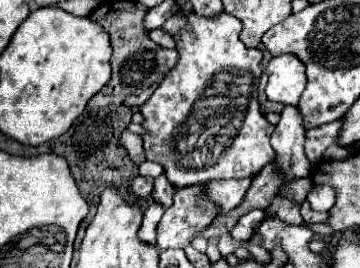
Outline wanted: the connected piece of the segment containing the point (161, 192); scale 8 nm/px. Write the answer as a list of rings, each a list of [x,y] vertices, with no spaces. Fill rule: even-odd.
[[[162,173],[156,183],[154,183],[154,201],[160,201],[164,207],[170,207],[172,201],[174,201],[174,193],[176,193],[176,187],[166,179],[166,173]]]

